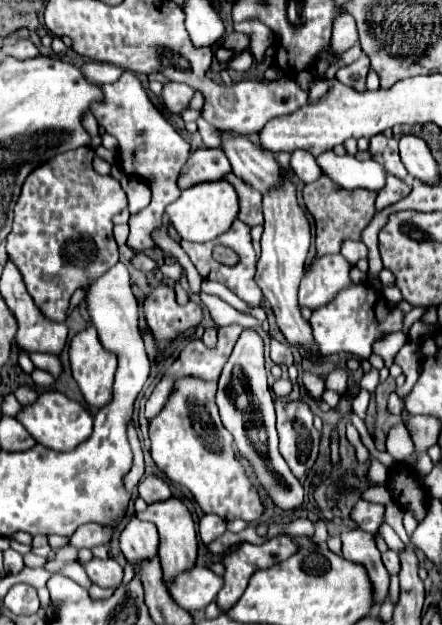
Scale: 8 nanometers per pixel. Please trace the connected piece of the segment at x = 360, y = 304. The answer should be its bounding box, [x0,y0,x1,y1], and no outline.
[310,284,402,360]

